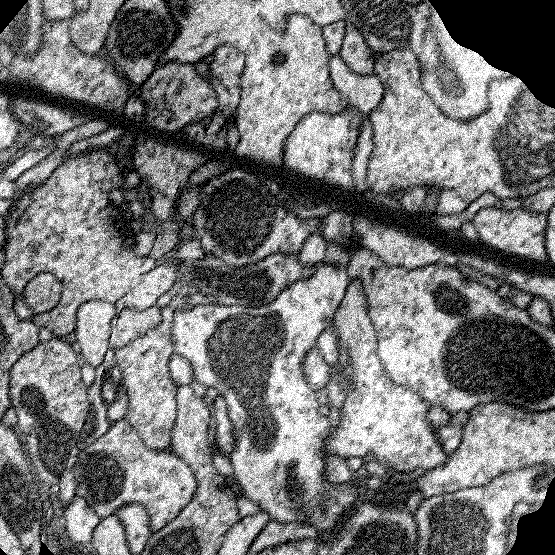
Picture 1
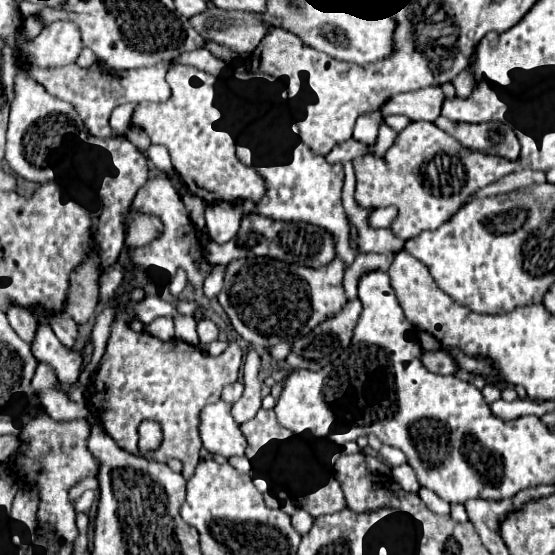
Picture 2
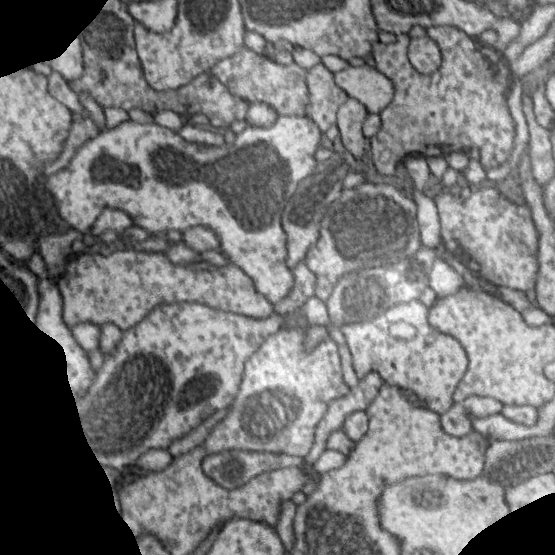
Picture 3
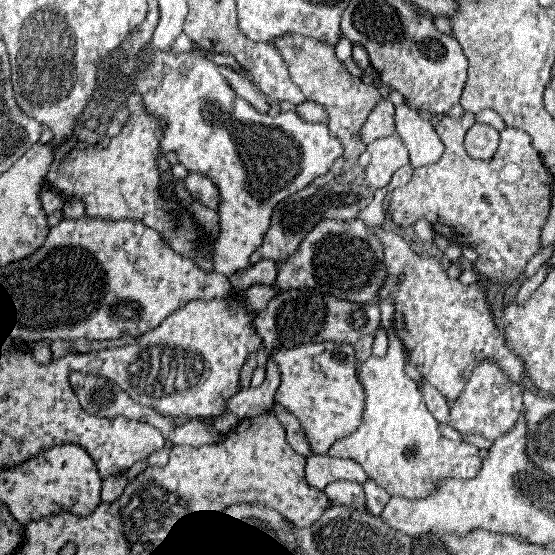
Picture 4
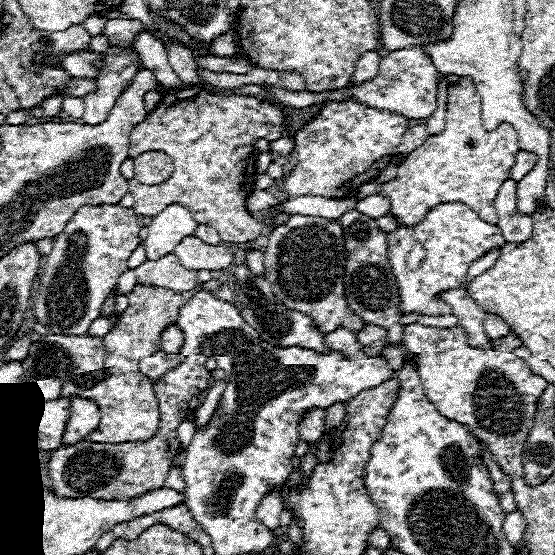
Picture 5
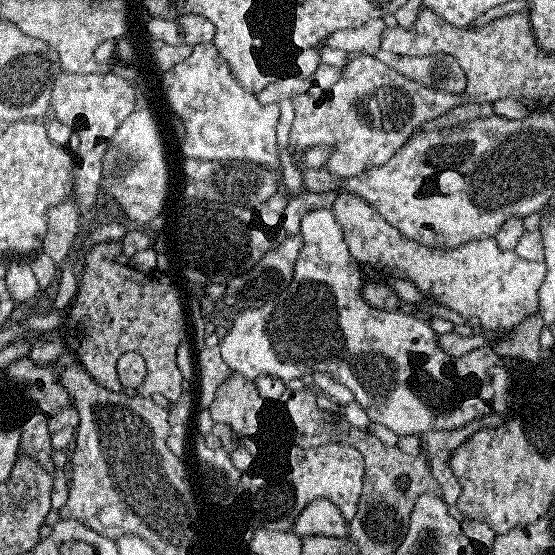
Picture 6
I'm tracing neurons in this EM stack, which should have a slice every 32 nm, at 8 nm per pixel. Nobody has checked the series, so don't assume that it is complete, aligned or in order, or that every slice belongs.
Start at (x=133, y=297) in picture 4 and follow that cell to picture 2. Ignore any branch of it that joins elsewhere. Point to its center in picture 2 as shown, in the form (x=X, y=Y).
(x=500, y=253)

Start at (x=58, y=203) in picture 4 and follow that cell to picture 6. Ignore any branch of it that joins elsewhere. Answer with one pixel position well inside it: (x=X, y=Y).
(x=529, y=246)

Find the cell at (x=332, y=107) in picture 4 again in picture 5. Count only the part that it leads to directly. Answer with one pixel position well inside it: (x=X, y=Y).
(x=137, y=337)

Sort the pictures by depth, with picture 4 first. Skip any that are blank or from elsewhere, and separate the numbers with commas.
4, 1, 5, 3, 6, 2

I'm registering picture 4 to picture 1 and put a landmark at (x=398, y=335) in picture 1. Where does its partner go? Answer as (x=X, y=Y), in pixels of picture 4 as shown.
(x=148, y=258)

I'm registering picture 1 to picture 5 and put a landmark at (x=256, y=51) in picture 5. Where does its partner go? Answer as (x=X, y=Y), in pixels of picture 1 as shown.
(x=53, y=123)

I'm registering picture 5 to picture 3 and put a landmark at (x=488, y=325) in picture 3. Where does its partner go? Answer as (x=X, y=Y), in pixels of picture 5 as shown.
(x=431, y=172)

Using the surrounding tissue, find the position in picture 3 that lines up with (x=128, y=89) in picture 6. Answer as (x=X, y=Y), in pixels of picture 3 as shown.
(x=547, y=305)

